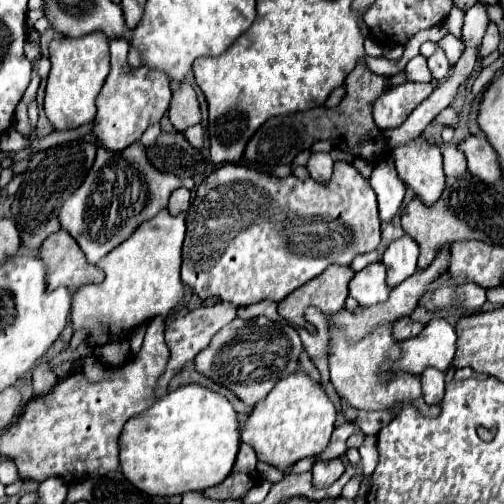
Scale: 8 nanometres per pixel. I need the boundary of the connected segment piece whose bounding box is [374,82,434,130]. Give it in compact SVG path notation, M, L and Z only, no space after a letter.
M406 82L402 86L392 86L380 100L374 102L374 122L382 130L398 128L410 112L432 94L432 84Z

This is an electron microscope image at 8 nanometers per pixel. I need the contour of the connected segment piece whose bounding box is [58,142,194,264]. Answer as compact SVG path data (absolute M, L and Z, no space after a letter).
M140 142L120 152L98 148L94 166L80 188L62 204L58 220L60 226L78 242L88 262L96 264L102 256L128 240L142 222L164 210L168 206L170 194L182 186L192 188L194 180L154 168Z

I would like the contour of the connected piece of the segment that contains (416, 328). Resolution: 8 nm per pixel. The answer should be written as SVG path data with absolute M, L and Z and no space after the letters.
M400 318L394 322L394 336L398 340L408 340L408 338L414 338L422 332L424 324L422 322L414 322L410 318Z

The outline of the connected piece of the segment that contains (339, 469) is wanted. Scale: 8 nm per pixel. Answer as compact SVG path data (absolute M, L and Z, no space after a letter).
M340 458L330 460L330 462L316 462L312 468L312 486L314 488L328 488L332 486L342 474L344 474L346 466Z

